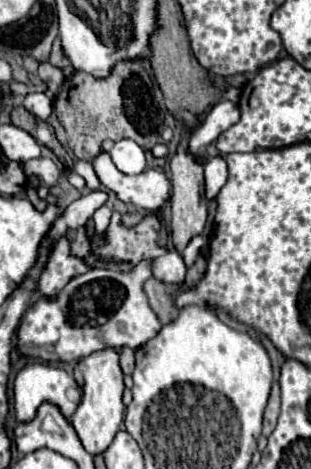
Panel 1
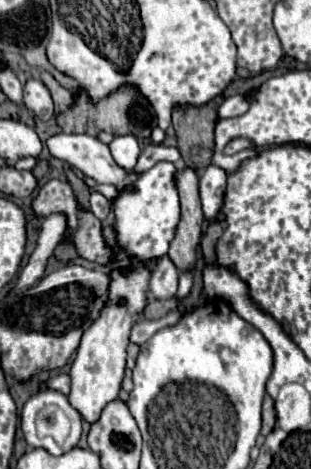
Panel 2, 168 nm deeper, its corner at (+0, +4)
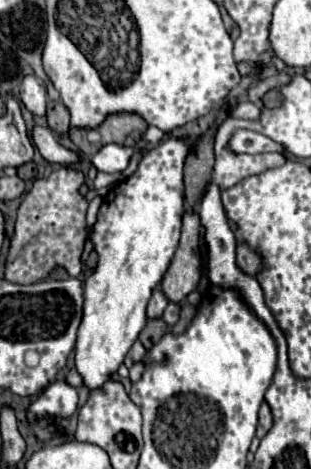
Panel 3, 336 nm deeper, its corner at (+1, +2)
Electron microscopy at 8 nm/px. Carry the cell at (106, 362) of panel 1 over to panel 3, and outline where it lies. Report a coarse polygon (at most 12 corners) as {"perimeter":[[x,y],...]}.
{"perimeter":[[193,139],[143,155],[99,209],[75,369],[99,389],[179,243]]}

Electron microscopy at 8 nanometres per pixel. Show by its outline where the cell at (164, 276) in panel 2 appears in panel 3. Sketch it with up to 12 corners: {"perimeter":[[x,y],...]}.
{"perimeter":[[161,287],[153,289],[147,315],[161,317],[167,297]]}

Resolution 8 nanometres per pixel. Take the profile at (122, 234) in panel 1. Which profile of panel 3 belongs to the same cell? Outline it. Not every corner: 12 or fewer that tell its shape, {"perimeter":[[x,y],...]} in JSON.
{"perimeter":[[61,167],[25,193],[5,277],[81,273],[89,201]]}

